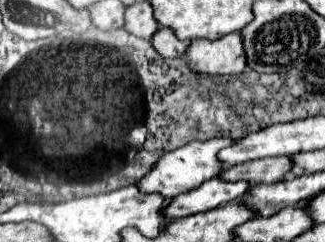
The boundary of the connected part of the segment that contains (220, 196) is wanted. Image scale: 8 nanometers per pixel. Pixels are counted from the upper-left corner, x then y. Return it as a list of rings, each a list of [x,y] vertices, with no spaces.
[[[219,177],[209,179],[201,187],[173,197],[167,203],[163,215],[169,221],[173,221],[173,219],[179,219],[179,217],[203,213],[203,211],[209,211],[209,209],[215,209],[219,205],[225,205],[229,201],[239,199],[247,189],[249,189],[249,183],[245,183],[245,181],[227,183],[227,181],[221,181]]]

